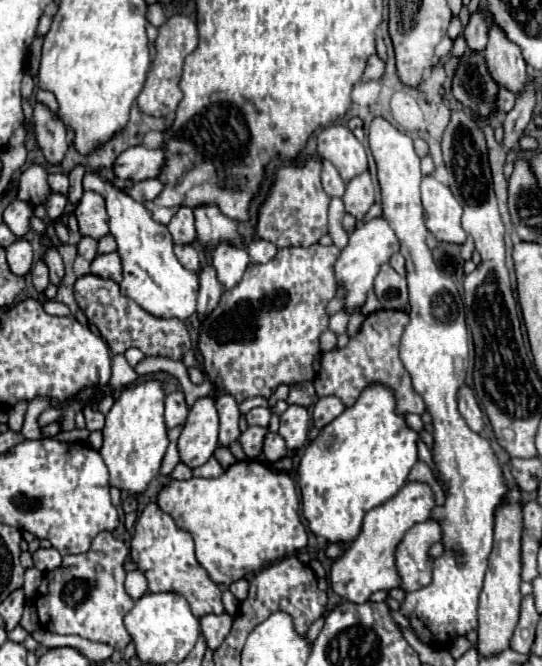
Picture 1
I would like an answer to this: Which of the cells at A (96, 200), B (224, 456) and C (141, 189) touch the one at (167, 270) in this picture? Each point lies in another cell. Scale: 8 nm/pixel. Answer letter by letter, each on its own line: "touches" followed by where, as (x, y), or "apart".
A: touches (104, 206)
B: apart
C: touches (125, 193)

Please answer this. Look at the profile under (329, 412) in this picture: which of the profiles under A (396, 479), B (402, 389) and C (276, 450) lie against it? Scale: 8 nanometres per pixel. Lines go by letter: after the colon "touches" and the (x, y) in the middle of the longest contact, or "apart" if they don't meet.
A: touches (334, 419)
B: touches (335, 397)
C: apart

